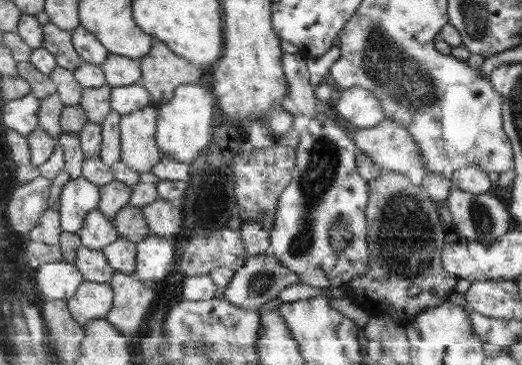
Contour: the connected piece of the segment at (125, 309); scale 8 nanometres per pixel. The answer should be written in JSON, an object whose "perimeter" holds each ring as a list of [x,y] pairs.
{"perimeter":[[[115,271],[110,280],[114,292],[113,306],[106,314],[106,319],[122,334],[137,338],[145,326],[145,318],[153,300],[157,298],[147,284],[134,275]]]}

